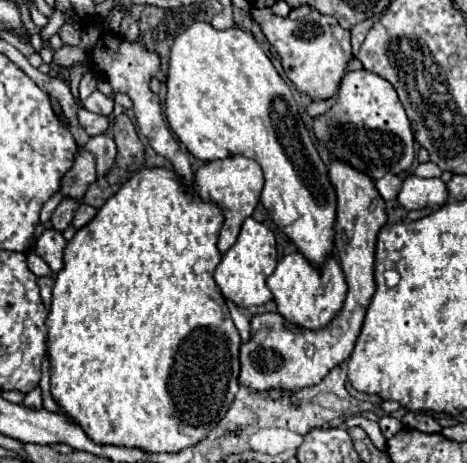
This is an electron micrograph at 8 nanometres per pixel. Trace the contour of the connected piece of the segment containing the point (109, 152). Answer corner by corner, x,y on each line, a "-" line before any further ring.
102,134
102,136
94,136
86,142
84,146
88,152
92,152
96,156
96,166
98,166
98,176
106,176
110,172
110,168
114,166
114,158
116,158
116,144
110,136

